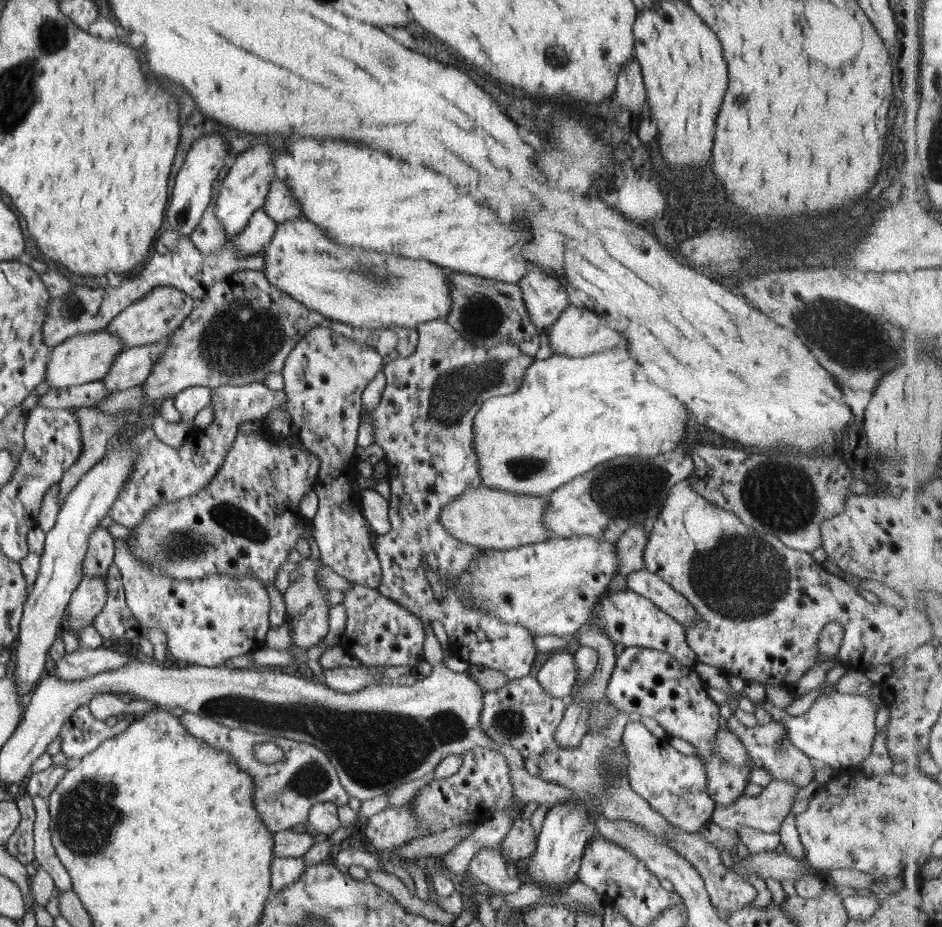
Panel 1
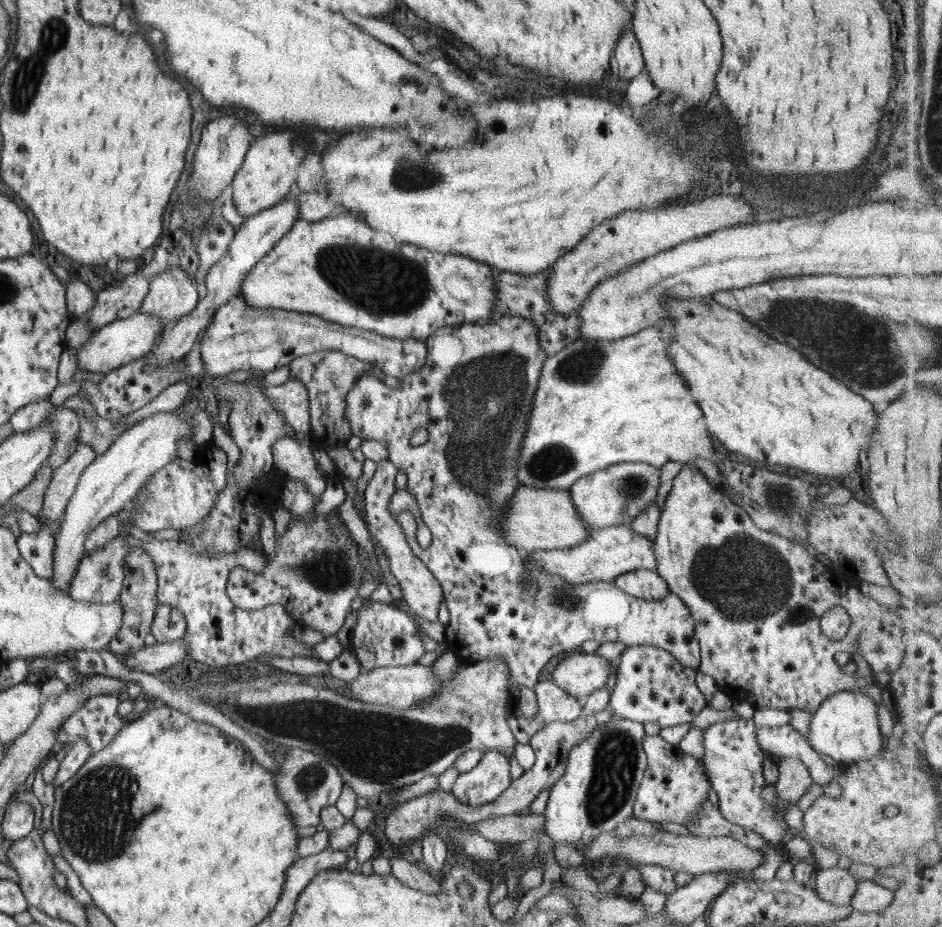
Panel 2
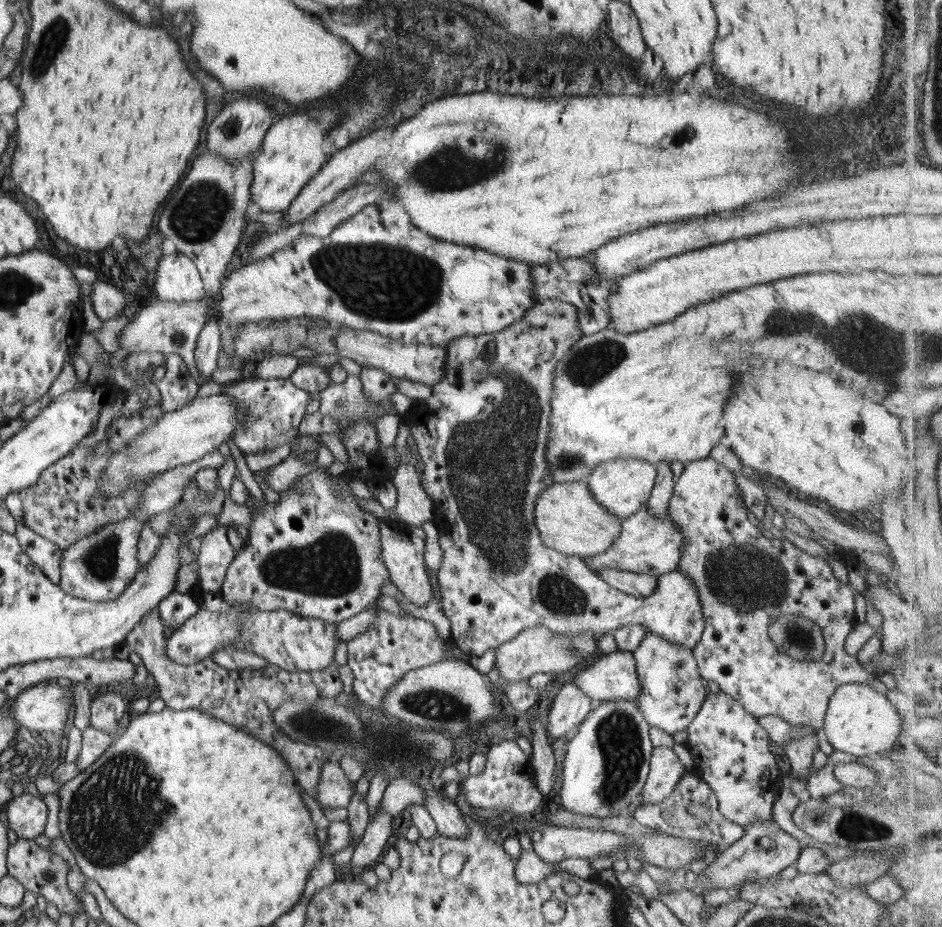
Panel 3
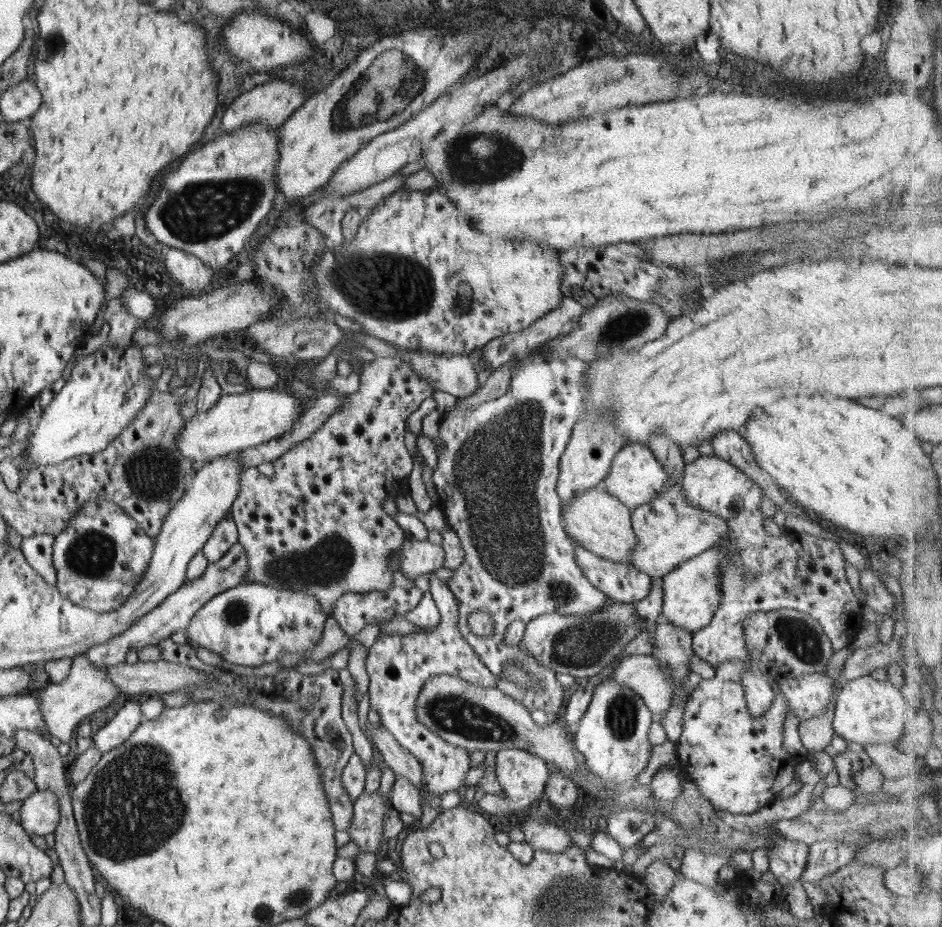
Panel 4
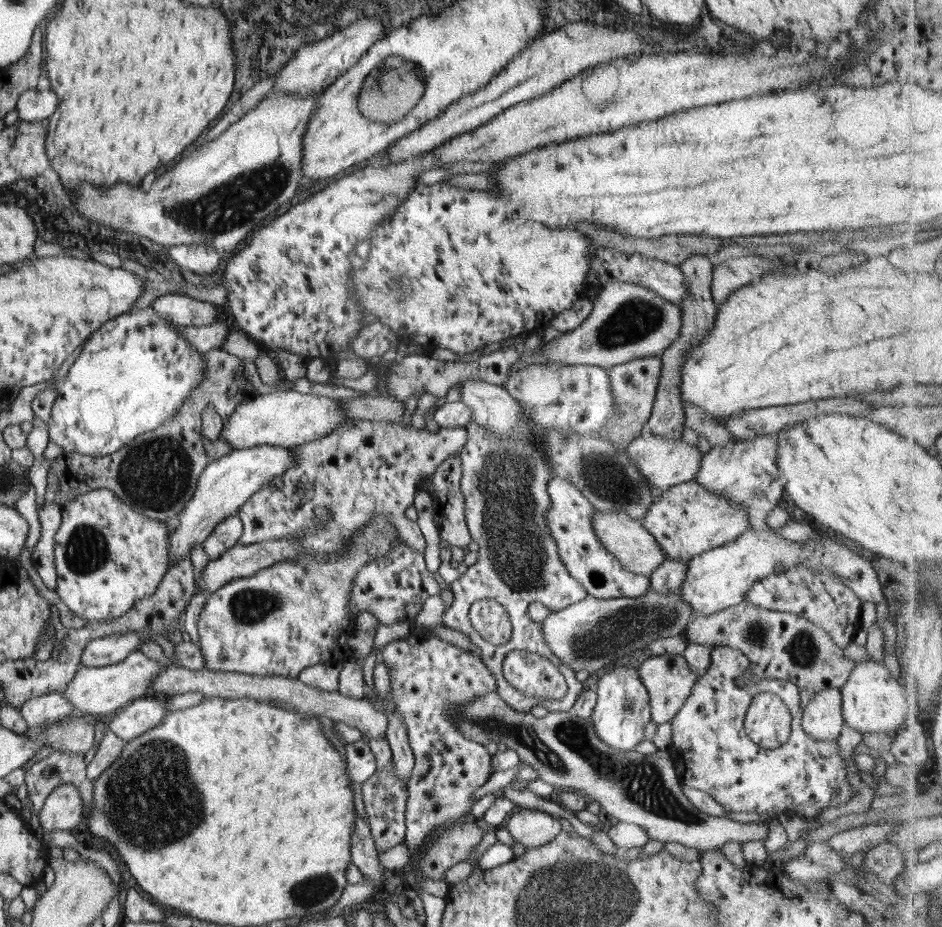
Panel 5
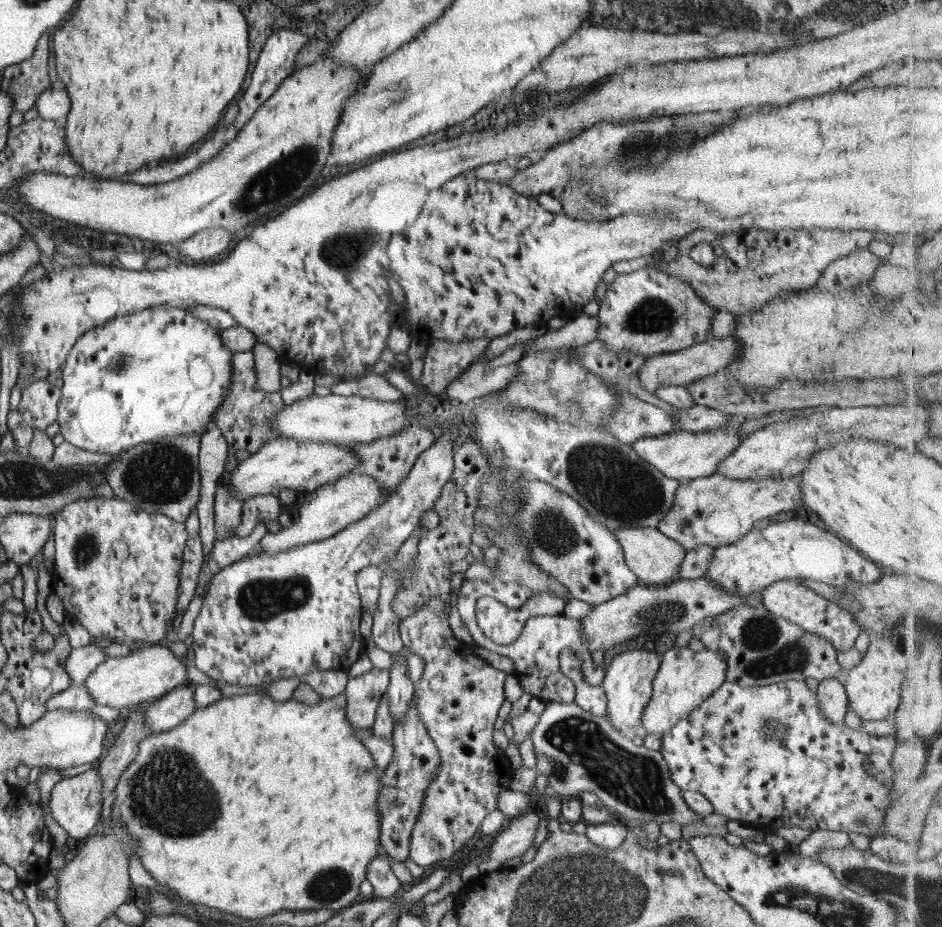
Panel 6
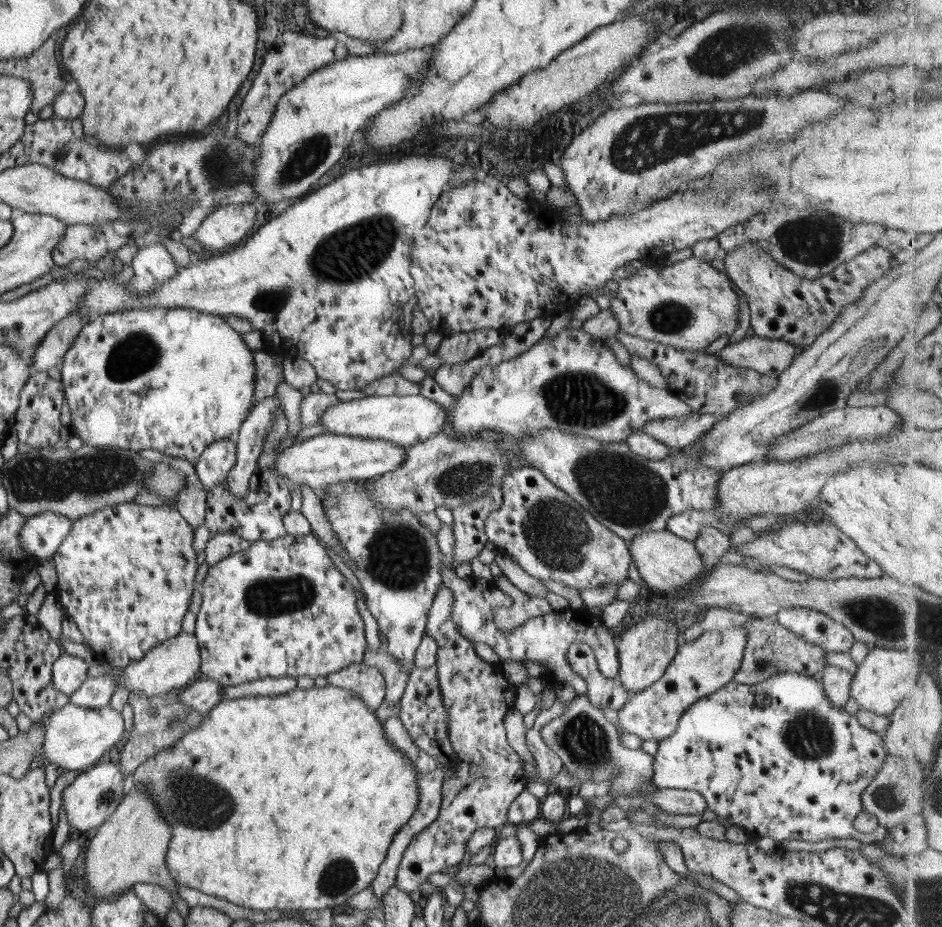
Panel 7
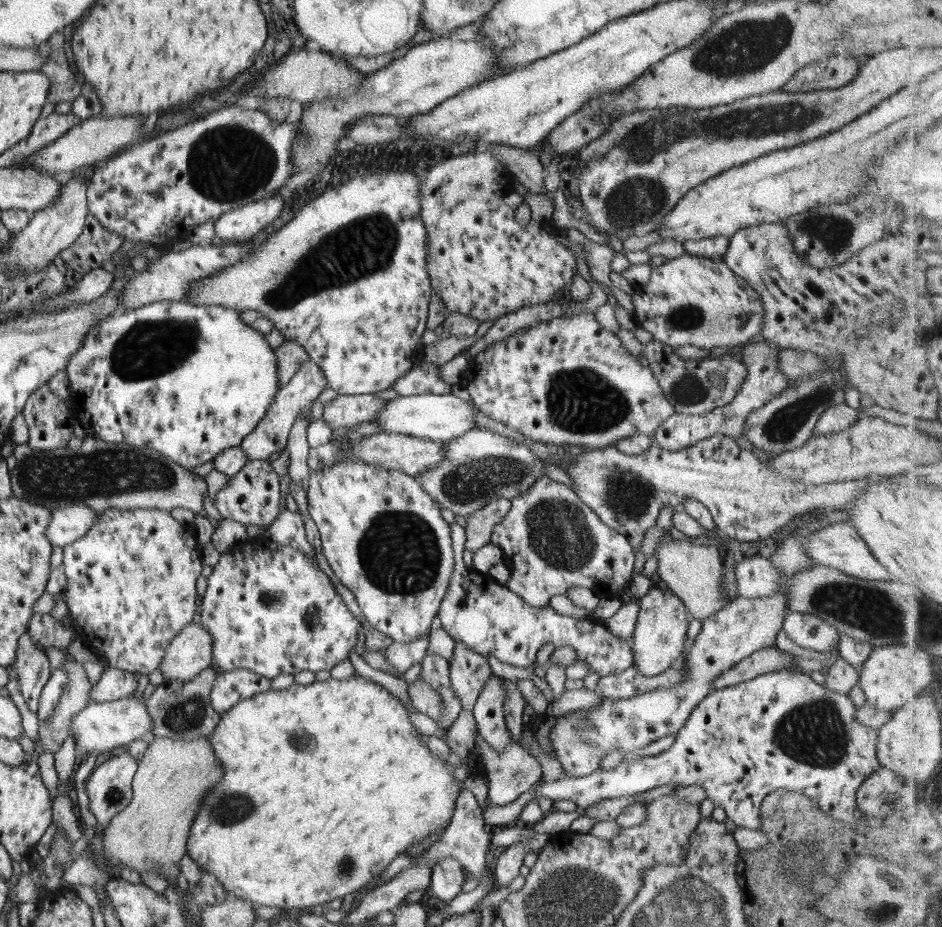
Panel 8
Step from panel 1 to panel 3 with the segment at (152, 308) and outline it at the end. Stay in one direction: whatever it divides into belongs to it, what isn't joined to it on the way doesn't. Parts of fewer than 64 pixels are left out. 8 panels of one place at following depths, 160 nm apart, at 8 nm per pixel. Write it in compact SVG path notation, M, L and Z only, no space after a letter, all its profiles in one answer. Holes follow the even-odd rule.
M176 251L163 255L155 275L155 292L163 301L197 301L205 298L205 288L197 266Z

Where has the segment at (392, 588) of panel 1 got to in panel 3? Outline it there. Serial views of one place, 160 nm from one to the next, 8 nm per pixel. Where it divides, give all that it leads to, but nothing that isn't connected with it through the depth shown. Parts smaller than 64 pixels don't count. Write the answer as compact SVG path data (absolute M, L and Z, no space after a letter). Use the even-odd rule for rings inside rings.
M543 300L532 308L522 317L522 320L511 324L508 328L500 332L489 332L488 334L479 334L478 336L461 336L453 340L446 348L447 359L444 367L444 377L440 382L433 386L433 395L429 399L415 404L414 409L406 414L406 421L410 425L410 436L414 440L416 454L419 460L424 461L423 471L419 471L419 478L423 479L424 490L432 499L435 508L435 517L432 519L437 526L438 542L444 551L442 564L438 570L438 586L442 594L442 610L446 618L450 620L451 634L450 638L455 648L462 650L464 654L475 657L481 657L490 648L498 648L502 644L513 640L527 628L538 625L544 625L558 636L580 636L586 632L598 634L598 636L609 634L622 625L644 625L645 633L656 634L664 641L676 646L684 646L688 650L693 650L696 644L700 642L705 627L705 619L700 608L698 592L692 584L688 575L682 574L680 570L672 570L667 574L660 575L659 585L654 593L647 598L635 598L630 594L620 593L603 582L595 572L588 570L589 566L584 562L580 555L564 554L562 551L554 550L546 546L541 539L538 527L535 525L535 508L537 498L541 492L544 492L554 483L553 474L549 471L549 464L545 454L549 441L549 418L552 414L551 398L554 392L554 371L561 358L584 336L580 328L579 316L574 305L559 300ZM348 375L344 382L328 385L328 388L319 393L322 399L319 412L335 420L359 421L384 415L377 404L369 402L363 396L359 376Z

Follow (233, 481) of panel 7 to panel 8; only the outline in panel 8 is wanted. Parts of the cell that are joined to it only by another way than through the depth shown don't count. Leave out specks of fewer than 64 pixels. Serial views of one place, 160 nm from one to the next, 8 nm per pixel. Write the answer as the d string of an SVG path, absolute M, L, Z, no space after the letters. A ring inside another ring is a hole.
M309 360L301 364L298 373L292 376L288 384L279 389L274 402L270 405L268 412L258 423L258 426L243 438L240 447L249 460L264 459L268 461L271 454L286 449L292 425L299 416L310 418L310 408L312 408L314 401L319 398L320 393L327 387L327 384L327 378L314 361Z

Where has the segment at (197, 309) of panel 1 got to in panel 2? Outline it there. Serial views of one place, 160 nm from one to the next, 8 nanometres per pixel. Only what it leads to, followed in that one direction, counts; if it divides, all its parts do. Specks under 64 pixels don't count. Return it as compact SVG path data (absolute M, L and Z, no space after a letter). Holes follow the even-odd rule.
M241 295L216 310L214 319L202 331L200 341L199 352L206 365L204 383L238 370L264 376L287 366L299 356L321 350L337 350L348 356L374 360L384 374L402 378L422 369L428 354L426 341L388 338L379 332L328 322L314 314L288 312L279 308L253 308L245 303Z

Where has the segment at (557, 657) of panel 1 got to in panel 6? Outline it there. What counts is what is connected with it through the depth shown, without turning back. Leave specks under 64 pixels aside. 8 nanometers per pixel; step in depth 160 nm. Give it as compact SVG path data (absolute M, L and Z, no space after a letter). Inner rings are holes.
M687 646L671 647L661 658L653 680L653 691L644 712L642 727L650 734L664 734L672 727L686 720L701 702L704 702L716 689L723 685L728 670L727 660L714 650L704 649L692 652Z

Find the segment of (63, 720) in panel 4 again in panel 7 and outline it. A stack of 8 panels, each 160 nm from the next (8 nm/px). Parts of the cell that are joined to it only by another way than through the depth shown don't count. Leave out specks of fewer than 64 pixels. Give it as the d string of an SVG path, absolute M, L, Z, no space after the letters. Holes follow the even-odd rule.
M183 632L152 648L144 658L135 660L122 668L124 673L122 673L121 680L111 675L108 676L113 678L117 688L123 686L128 688L130 693L140 693L153 697L172 689L185 688L188 684L200 678L200 667L201 658L198 640L193 634Z

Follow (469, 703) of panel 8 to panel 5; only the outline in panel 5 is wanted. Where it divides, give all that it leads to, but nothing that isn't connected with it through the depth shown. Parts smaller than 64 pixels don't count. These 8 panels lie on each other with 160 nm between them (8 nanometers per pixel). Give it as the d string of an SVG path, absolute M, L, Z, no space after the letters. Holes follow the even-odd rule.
M416 628L411 635L407 638L399 639L394 642L390 642L380 651L380 656L378 658L386 663L386 666L389 668L389 676L391 678L391 700L394 704L394 710L400 714L402 718L402 724L407 728L407 735L409 740L409 745L413 750L413 755L415 756L415 765L412 771L412 774L409 778L407 784L407 789L409 790L408 802L405 810L405 825L406 825L406 836L405 836L405 845L408 846L410 851L413 851L414 855L420 853L422 846L427 844L428 840L432 838L434 832L439 831L443 827L453 824L453 822L463 821L462 818L466 818L468 814L471 813L472 807L474 806L475 800L472 799L472 794L474 790L478 790L480 786L484 786L489 780L492 772L492 755L488 753L486 747L479 742L473 741L472 739L466 738L458 729L457 726L452 724L452 719L460 715L460 705L464 705L464 702L471 702L473 698L480 696L481 694L486 694L487 692L497 691L497 682L496 677L493 675L493 672L484 664L484 661L477 655L462 648L458 648L449 644L448 642L442 642L440 638L430 634L424 629Z

